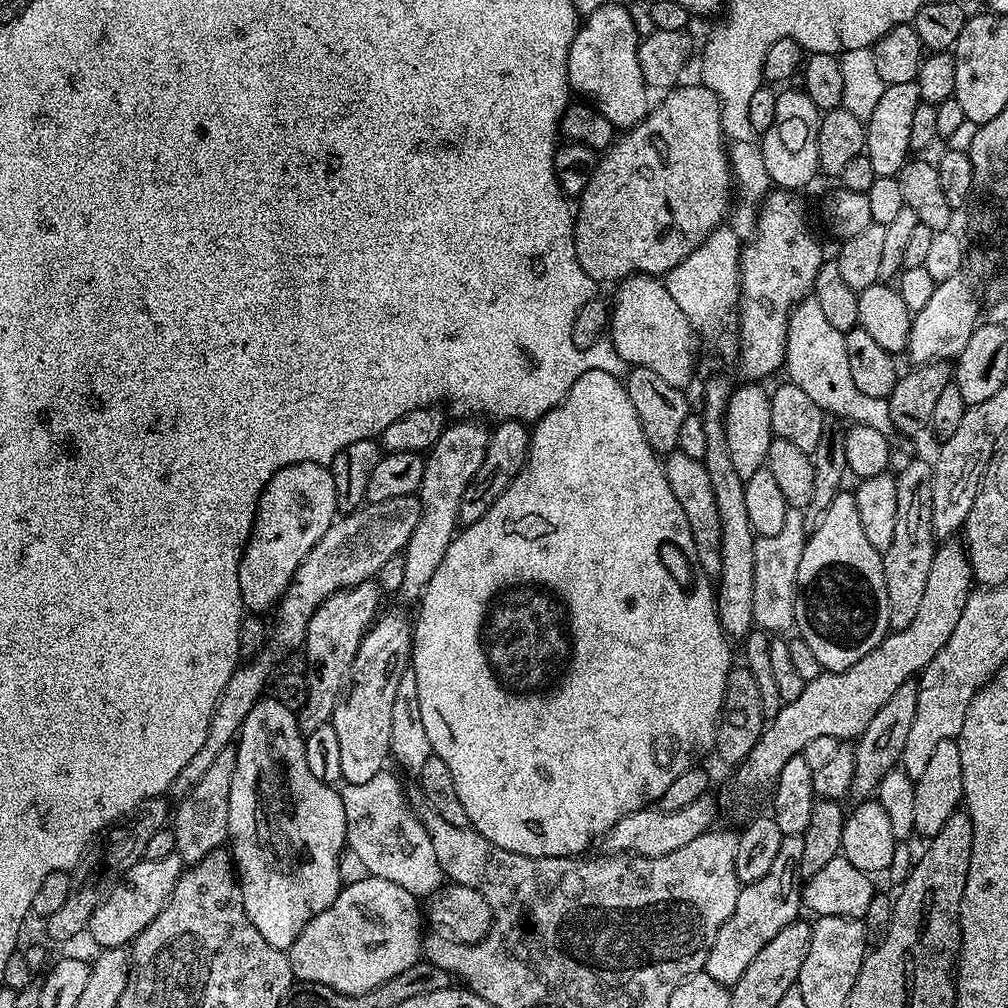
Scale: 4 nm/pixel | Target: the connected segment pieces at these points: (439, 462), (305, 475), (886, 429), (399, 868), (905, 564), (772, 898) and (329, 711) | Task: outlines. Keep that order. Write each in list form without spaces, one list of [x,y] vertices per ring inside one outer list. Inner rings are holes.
[[[472,418],[457,420],[460,420],[457,424],[449,423],[445,427],[438,442],[434,442],[434,446],[424,456],[422,482],[418,493],[420,518],[407,548],[402,553],[406,571],[399,595],[406,596],[412,602],[423,595],[424,585],[430,582],[430,578],[434,578],[434,570],[438,570],[442,558],[446,558],[446,550],[458,531],[458,506],[462,506],[462,494],[466,494],[466,486],[470,486],[474,474],[478,474],[478,466],[482,466],[486,458],[489,429],[475,424],[472,421],[475,419]]]
[[[302,462],[277,470],[262,490],[256,521],[238,566],[238,586],[249,613],[268,614],[279,605],[292,575],[337,516],[334,478],[325,465]]]
[[[814,298],[801,300],[790,314],[783,371],[788,372],[787,379],[791,384],[804,391],[814,401],[814,406],[821,408],[829,417],[841,416],[852,424],[874,426],[874,430],[889,438],[897,435],[887,400],[869,398],[858,390],[846,359],[844,333],[830,326],[826,313]]]
[[[391,770],[374,774],[367,782],[344,784],[339,789],[346,810],[346,848],[359,855],[369,876],[386,878],[418,898],[427,898],[445,883],[444,871],[434,858],[434,842],[408,803],[406,790]]]
[[[912,460],[896,476],[898,490],[898,523],[894,526],[894,542],[884,553],[884,577],[886,578],[886,594],[890,602],[890,625],[899,630],[914,622],[914,614],[918,614],[918,606],[922,606],[922,594],[926,590],[926,578],[930,575],[930,562],[934,562],[934,554],[938,547],[932,535],[932,470],[933,465],[924,460]]]
[[[785,836],[782,846],[778,846],[778,858],[774,858],[774,866],[770,866],[770,874],[766,874],[766,878],[758,878],[758,882],[741,887],[734,914],[730,914],[722,930],[718,930],[718,938],[714,938],[714,946],[704,963],[703,971],[710,974],[714,982],[725,986],[736,984],[758,952],[783,927],[798,920],[801,915],[799,912],[802,912],[798,873],[802,862],[803,841],[803,836]]]
[[[375,579],[363,580],[352,588],[341,588],[333,596],[326,597],[314,610],[302,645],[308,670],[306,669],[305,704],[298,711],[301,732],[307,734],[310,730],[318,730],[318,726],[332,722],[334,706],[340,691],[344,689],[346,674],[350,674],[354,654],[358,654],[362,638],[381,611],[380,599],[382,593],[379,583]]]

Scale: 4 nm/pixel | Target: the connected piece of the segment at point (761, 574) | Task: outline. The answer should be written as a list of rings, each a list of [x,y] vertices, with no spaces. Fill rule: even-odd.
[[[789,508],[786,522],[778,534],[757,536],[754,546],[756,563],[756,597],[754,598],[753,625],[769,634],[784,634],[796,623],[796,579],[798,562],[802,562],[804,541],[810,532],[804,528],[804,513],[798,508]]]

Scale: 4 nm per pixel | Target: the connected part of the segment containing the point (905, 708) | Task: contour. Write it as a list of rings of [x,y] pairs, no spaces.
[[[915,679],[907,680],[898,686],[898,690],[874,714],[874,719],[870,721],[870,726],[855,741],[856,758],[854,760],[854,778],[852,779],[851,799],[856,802],[863,802],[877,791],[879,783],[886,774],[895,769],[901,763],[903,750],[906,745],[906,738],[910,730],[914,727],[914,713],[918,710],[918,690],[919,683]]]

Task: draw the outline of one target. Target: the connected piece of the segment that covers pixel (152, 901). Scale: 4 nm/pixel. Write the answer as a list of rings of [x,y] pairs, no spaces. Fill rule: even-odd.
[[[175,854],[166,858],[139,860],[134,866],[130,866],[130,870],[123,872],[112,887],[107,889],[102,903],[92,911],[92,917],[86,929],[87,935],[92,935],[93,942],[100,944],[101,949],[123,948],[131,945],[132,941],[136,939],[136,935],[146,926],[150,926],[150,922],[154,922],[154,918],[160,913],[162,906],[166,906],[170,894],[174,894],[174,886],[178,886],[178,878],[184,872],[185,867],[184,859]]]

